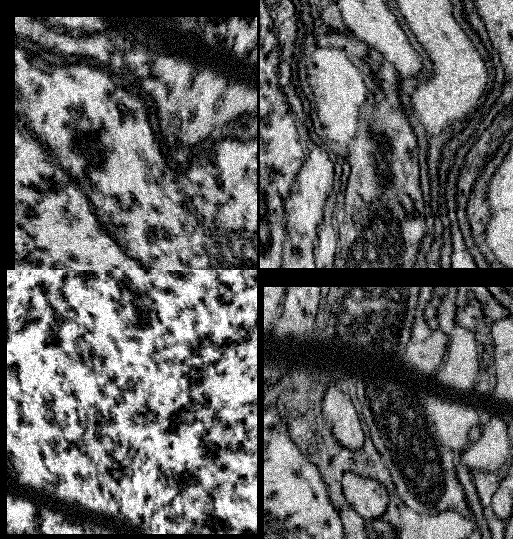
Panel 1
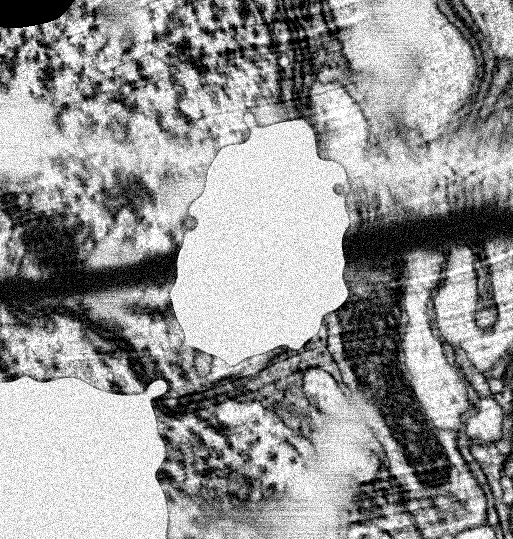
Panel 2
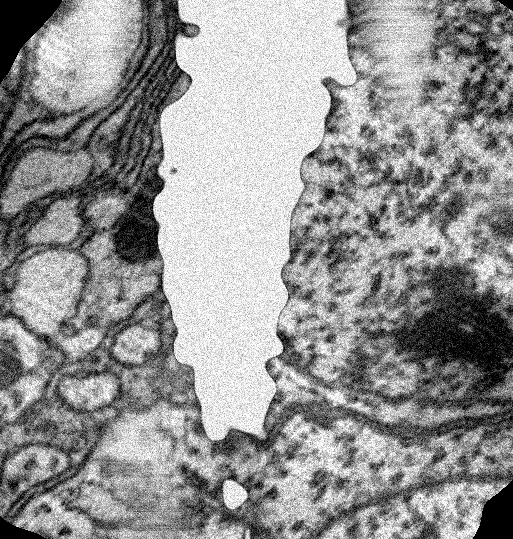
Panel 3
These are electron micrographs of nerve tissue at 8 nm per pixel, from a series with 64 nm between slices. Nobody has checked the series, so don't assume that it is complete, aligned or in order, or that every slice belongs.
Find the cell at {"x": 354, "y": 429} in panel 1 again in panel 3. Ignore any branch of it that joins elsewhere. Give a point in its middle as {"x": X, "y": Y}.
{"x": 135, "y": 345}

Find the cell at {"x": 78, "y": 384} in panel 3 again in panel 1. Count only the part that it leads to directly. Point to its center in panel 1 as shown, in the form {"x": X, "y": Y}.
{"x": 369, "y": 498}

